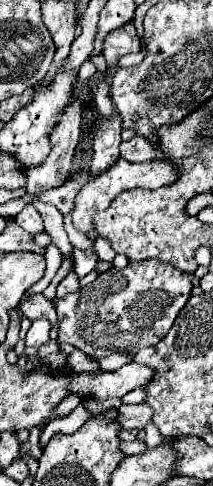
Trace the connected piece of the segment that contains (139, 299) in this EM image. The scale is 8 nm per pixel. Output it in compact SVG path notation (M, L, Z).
M155 259L131 263L125 269L109 269L81 291L61 299L53 299L53 305L59 315L59 343L69 343L75 349L81 349L83 353L93 357L107 357L113 353L135 355L143 347L157 345L171 329L177 313L189 301L193 287L191 279L191 273L185 273L173 265L167 265L165 261Z

